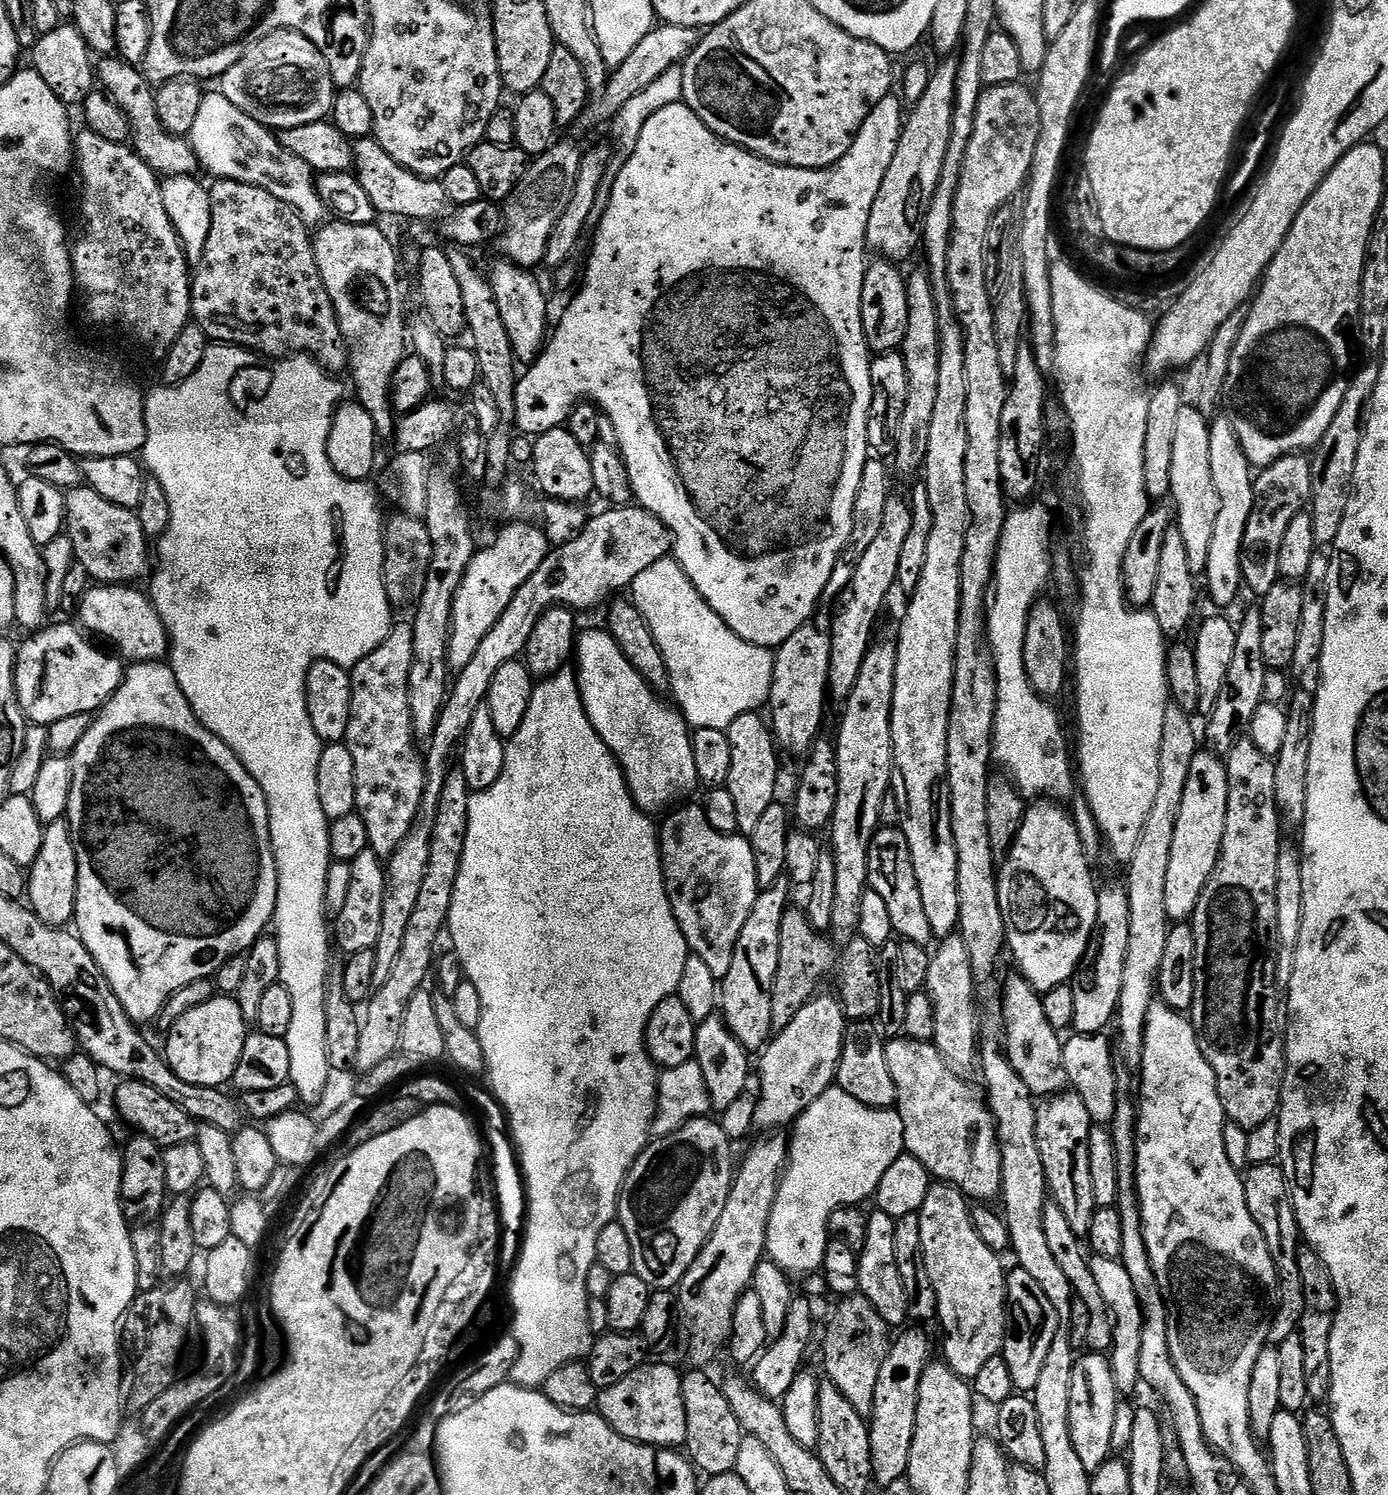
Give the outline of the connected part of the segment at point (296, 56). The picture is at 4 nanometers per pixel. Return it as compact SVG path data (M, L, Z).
M275 32L219 77L218 91L262 127L283 130L328 120L338 89L326 58L314 42L300 32Z

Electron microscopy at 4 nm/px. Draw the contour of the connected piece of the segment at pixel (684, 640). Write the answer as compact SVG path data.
M674 558L654 562L648 570L643 570L642 574L634 578L630 587L630 599L648 623L658 650L662 650L662 658L668 667L670 692L676 695L675 707L688 723L689 729L726 730L734 718L747 712L760 712L767 705L776 661L773 649L751 644L734 634L734 630L730 630L730 626L726 626L726 622L722 622L722 618L718 618L718 614L714 614L711 606L698 594Z

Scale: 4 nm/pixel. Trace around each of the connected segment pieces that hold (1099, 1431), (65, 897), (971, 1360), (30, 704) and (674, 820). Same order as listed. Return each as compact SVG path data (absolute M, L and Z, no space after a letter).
M1084 1356L1070 1368L1070 1438L1082 1466L1090 1474L1098 1471L1113 1455L1111 1435L1113 1433L1115 1408L1118 1401L1116 1383L1107 1359L1100 1356Z
M67 819L47 825L42 838L42 850L27 869L28 891L26 903L46 926L64 928L73 923L76 914L76 887L78 886L78 862L74 854L74 842L68 829Z
M936 1182L929 1187L926 1202L922 1202L919 1213L922 1226L922 1258L926 1274L934 1286L938 1298L936 1320L940 1324L940 1344L944 1347L943 1363L954 1374L971 1378L982 1370L982 1365L990 1358L1001 1355L1006 1331L1006 1268L1000 1265L1001 1257L974 1230L972 1208L963 1192L951 1184Z
M75 623L45 626L32 636L16 652L16 693L24 719L29 725L47 726L62 718L99 713L108 699L117 692L124 681L126 664L119 655L107 656L100 648L92 648L87 635Z
M699 803L691 804L677 807L667 817L664 828L662 824L659 829L664 885L689 953L702 958L716 981L723 982L726 974L730 974L730 962L734 962L734 946L742 934L742 926L746 926L746 918L750 918L750 910L756 905L754 850L747 835L727 836L714 830L703 807Z

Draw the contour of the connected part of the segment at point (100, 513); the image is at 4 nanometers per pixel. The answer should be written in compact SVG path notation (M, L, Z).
M81 486L79 488L73 488L65 495L64 498L64 518L66 521L66 534L72 539L72 545L74 546L74 554L76 555L76 563L86 566L89 577L93 581L99 582L101 585L107 586L109 584L123 584L125 586L131 585L133 582L140 582L144 575L147 577L150 572L150 564L148 568L148 544L150 544L149 537L144 535L142 526L140 525L139 518L136 517L135 511L131 508L123 508L122 506L114 506L114 502L106 502L106 498L102 498L102 494L98 494L92 488L87 486Z

